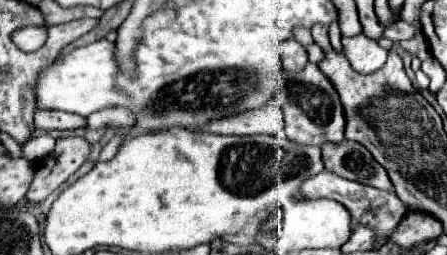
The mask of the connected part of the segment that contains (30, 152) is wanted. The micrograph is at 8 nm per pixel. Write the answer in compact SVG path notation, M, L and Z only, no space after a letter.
M46 133L32 137L28 143L24 143L24 157L30 161L44 159L44 155L48 155L48 151L52 151L54 145L56 145L56 139Z

